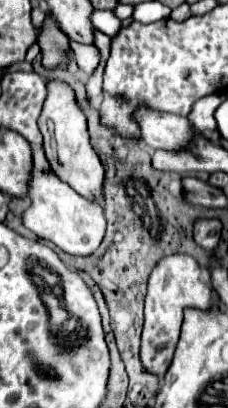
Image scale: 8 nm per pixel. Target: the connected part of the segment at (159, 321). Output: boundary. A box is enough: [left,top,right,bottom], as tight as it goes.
[139,254,211,378]

